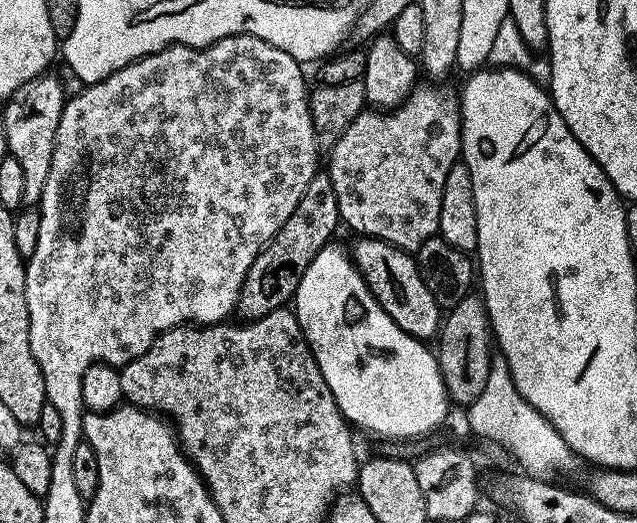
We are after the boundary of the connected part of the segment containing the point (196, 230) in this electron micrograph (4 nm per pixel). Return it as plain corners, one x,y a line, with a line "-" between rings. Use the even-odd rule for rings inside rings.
231,38
228,42
223,42
216,50
207,52
193,52
191,49
170,50
165,54
159,54
153,58
142,60
130,68
126,68
118,76
114,76
104,85
95,87
91,92
83,94
81,98
75,98
73,102
65,102
59,107
55,136
51,140
48,149
48,167
46,168
46,180
42,184
42,192
36,197
36,209
34,211
36,219
39,220
38,228
38,256
34,256
34,264
26,272
26,285
28,288
28,339
30,340
30,356
34,356
34,364
38,364
38,372
42,372
42,388
44,389
44,400
49,407
56,409
56,434
58,438
50,445
52,464
78,464
78,454
76,449
80,446
80,441
85,441
86,435
90,430
90,413
88,401
86,400
86,388
88,380
93,372
103,368
108,372
123,372
131,368
136,362
146,357
150,348
159,338
165,338
168,334
187,331
189,328
196,330
212,330
225,321
232,299
236,297
236,290
243,280
244,273
250,264
252,257
258,252
258,248
270,236
270,232
276,226
277,221
294,208
298,196
306,192
308,185
318,174
318,158
316,162
316,150
314,145
314,133
310,125
310,119
306,113
306,90
300,87
300,74
296,71
297,63
288,58
278,48
270,44
260,42
256,38

